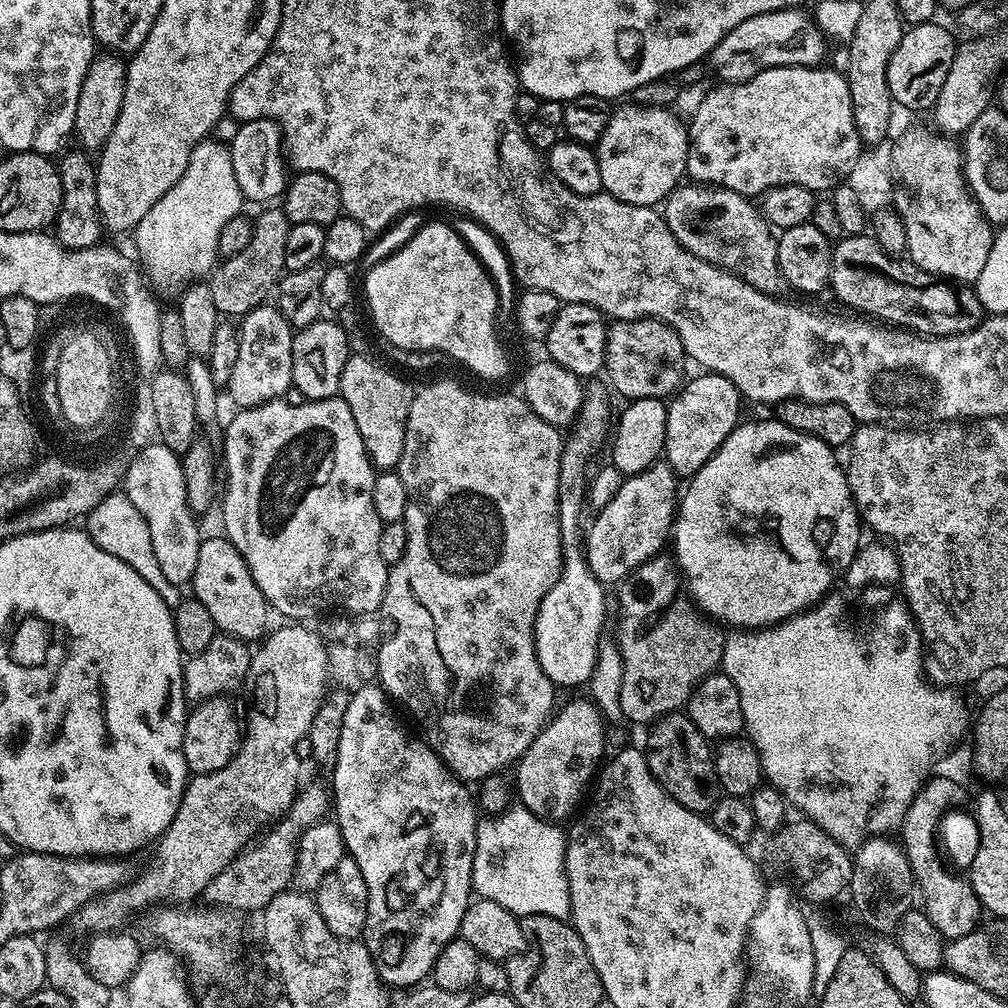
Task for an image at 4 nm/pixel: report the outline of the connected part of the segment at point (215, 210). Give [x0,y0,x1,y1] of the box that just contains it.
[134,138,242,289]

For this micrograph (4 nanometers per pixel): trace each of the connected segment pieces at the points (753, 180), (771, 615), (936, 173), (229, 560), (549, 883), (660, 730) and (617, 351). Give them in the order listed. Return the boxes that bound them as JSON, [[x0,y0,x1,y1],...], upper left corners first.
[[687,66,862,198],[674,418,862,630],[892,126,994,282],[190,534,270,642],[472,806,571,920],[642,710,721,814],[603,316,686,401]]

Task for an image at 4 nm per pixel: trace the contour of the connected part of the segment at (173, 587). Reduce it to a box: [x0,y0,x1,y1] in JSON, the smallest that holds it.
[86,491,182,609]

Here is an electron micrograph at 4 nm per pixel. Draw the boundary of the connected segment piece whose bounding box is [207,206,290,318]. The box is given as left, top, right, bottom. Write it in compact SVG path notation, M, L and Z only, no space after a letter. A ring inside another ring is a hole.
M268 206L260 217L255 217L252 225L252 237L246 242L246 250L221 259L215 265L210 279L207 281L210 294L214 298L216 311L224 318L243 318L250 310L265 303L268 296L284 275L286 262L286 234L290 227L283 211L279 207Z

